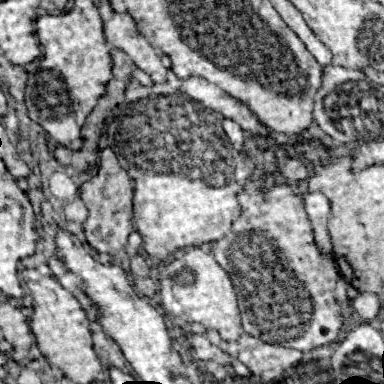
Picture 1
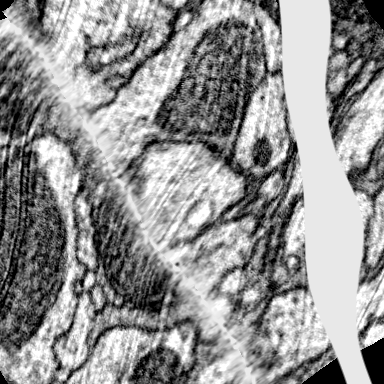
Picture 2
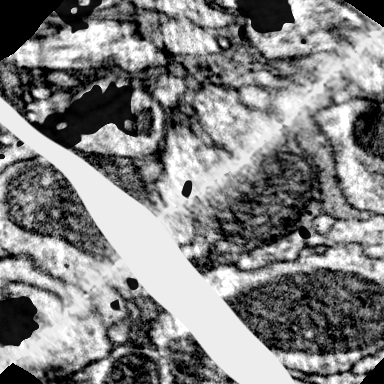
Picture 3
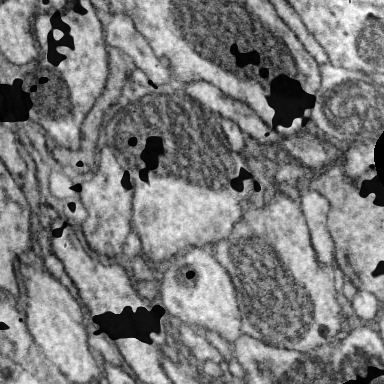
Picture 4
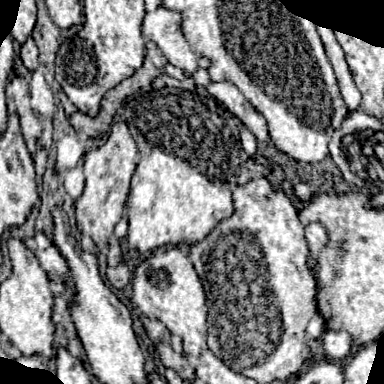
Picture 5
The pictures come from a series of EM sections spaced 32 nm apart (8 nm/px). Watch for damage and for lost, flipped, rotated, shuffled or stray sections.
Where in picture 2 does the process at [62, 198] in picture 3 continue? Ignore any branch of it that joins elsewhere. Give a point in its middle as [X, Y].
[190, 91]

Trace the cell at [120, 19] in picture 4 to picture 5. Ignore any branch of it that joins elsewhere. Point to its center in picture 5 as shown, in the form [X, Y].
[162, 27]

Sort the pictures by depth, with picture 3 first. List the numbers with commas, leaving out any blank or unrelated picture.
3, 2, 5, 1, 4

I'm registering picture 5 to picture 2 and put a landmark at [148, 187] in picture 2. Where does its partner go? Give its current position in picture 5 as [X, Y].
[200, 176]

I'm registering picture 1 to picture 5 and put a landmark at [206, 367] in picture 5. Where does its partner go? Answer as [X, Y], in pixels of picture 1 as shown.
[249, 348]

